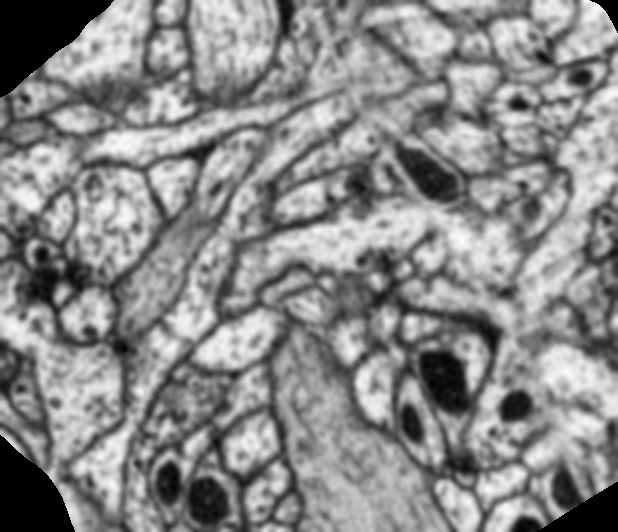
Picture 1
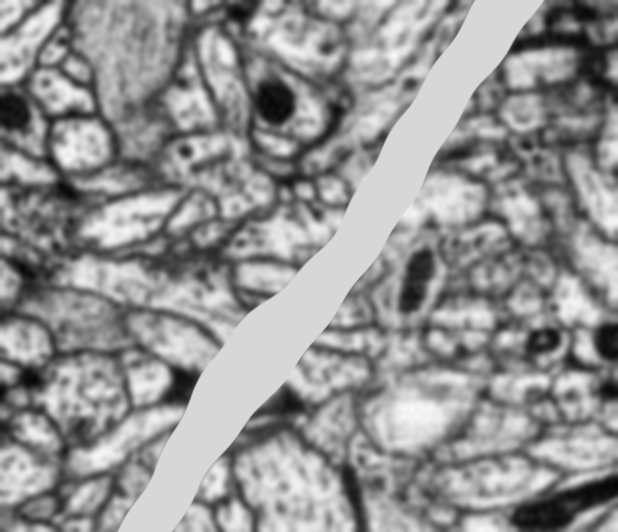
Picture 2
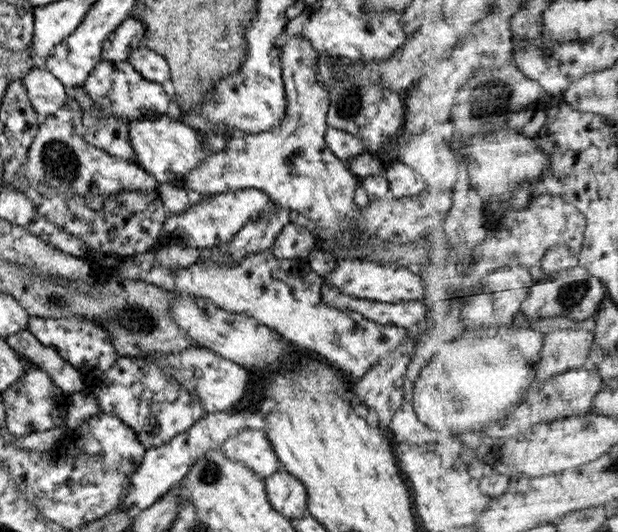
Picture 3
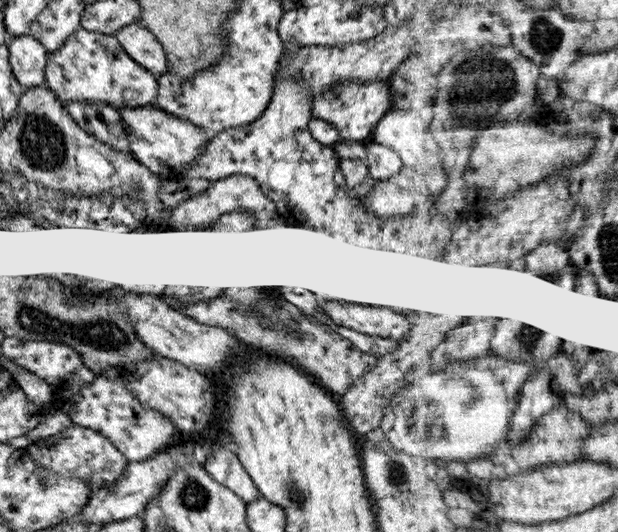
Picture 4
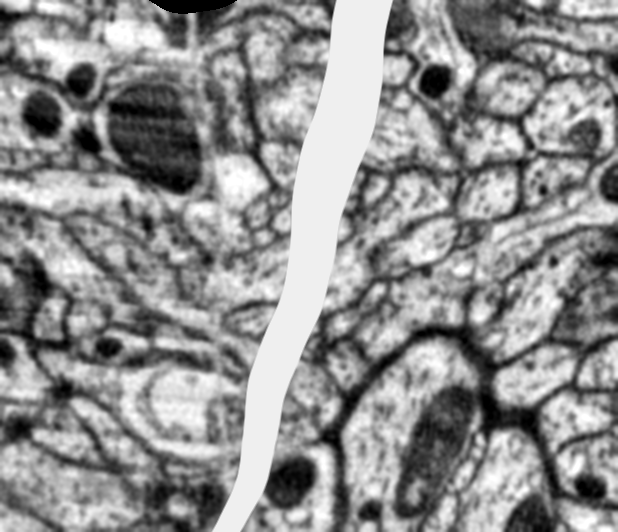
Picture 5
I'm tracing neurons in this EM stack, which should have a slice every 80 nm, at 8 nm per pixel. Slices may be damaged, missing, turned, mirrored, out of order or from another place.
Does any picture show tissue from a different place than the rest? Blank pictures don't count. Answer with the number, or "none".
none

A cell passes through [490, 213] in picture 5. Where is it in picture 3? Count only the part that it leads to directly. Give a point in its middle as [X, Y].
[167, 147]

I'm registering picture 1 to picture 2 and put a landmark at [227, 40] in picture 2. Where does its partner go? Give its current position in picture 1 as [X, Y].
[435, 443]

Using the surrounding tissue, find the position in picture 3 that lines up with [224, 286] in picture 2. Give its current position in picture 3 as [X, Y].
[314, 295]

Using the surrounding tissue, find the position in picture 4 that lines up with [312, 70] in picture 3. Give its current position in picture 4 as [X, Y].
[307, 61]

